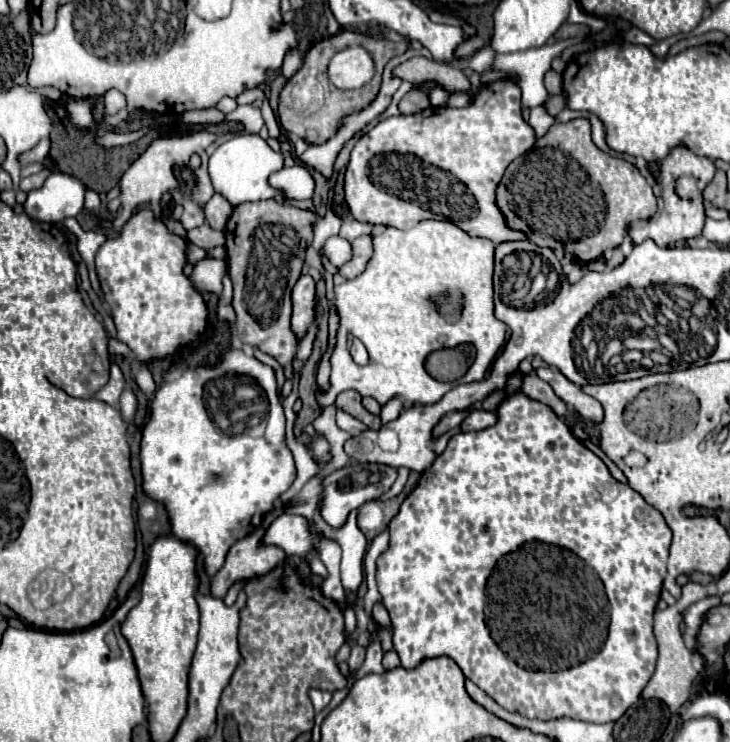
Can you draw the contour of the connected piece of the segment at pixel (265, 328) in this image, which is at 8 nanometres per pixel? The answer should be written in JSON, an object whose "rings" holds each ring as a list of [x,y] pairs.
{"rings":[[[260,200],[260,202],[244,202],[234,208],[228,224],[226,224],[226,262],[228,272],[234,284],[232,306],[236,312],[236,330],[244,344],[260,348],[262,352],[274,356],[286,370],[286,378],[292,378],[292,358],[296,354],[296,338],[290,330],[290,286],[300,278],[304,266],[304,252],[312,242],[312,224],[318,220],[318,214],[312,210],[302,210],[286,202],[276,200]]]}

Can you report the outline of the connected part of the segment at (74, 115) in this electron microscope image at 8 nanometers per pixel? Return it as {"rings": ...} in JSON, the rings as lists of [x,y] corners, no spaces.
{"rings":[[[90,98],[90,100],[74,100],[72,104],[68,104],[68,114],[70,120],[78,126],[78,128],[90,128],[96,120],[92,114],[92,106],[98,104],[98,98]]]}

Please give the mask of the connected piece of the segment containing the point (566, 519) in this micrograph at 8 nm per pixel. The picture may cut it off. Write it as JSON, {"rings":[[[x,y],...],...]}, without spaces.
{"rings":[[[518,392],[500,404],[498,422],[494,426],[480,432],[454,434],[446,450],[426,472],[422,472],[418,486],[406,496],[388,530],[390,546],[376,562],[376,580],[382,602],[392,620],[394,650],[398,652],[404,668],[412,670],[426,658],[448,656],[462,668],[466,678],[480,686],[502,708],[538,720],[568,716],[584,722],[614,722],[640,698],[640,692],[654,674],[658,658],[656,640],[652,634],[652,616],[662,590],[662,580],[666,576],[666,558],[672,532],[662,514],[646,504],[636,490],[620,484],[610,474],[606,464],[572,434],[572,430],[554,414],[552,408]]]}

